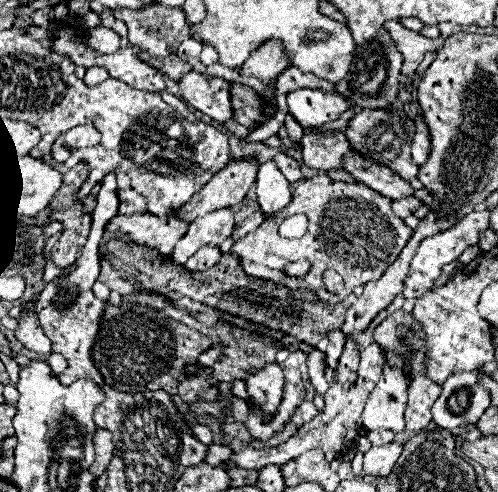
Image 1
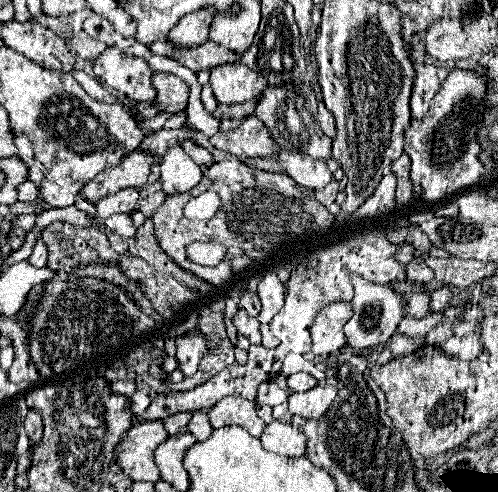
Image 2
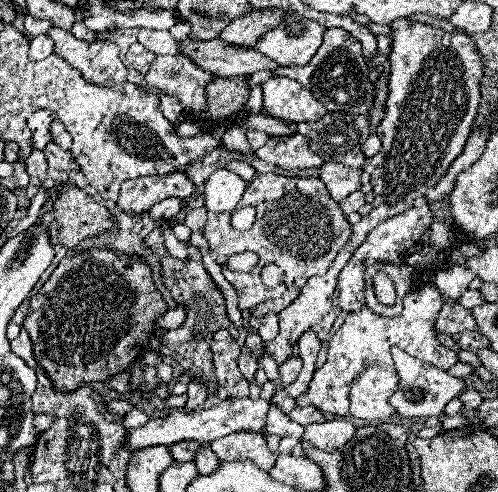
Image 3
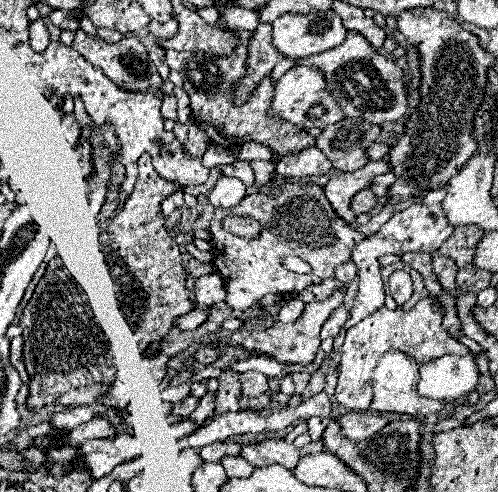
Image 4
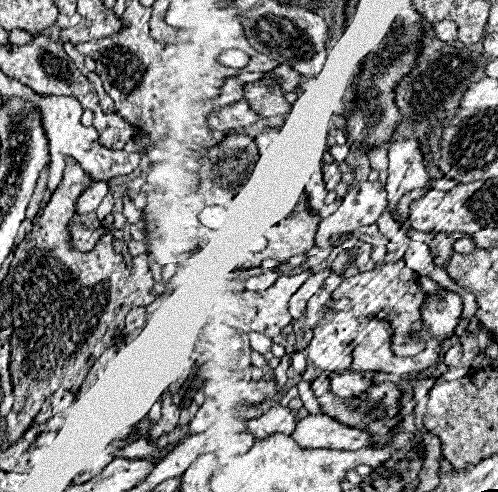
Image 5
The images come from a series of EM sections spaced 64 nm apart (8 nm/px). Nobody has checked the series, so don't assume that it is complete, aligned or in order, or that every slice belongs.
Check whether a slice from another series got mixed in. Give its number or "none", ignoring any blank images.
none

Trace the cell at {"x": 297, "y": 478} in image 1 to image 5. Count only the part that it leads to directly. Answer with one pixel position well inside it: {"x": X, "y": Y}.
{"x": 277, "y": 419}

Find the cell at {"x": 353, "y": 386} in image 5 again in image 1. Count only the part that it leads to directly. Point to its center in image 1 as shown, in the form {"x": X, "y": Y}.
{"x": 378, "y": 462}

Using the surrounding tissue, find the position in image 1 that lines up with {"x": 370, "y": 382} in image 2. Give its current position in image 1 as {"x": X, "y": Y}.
{"x": 462, "y": 457}

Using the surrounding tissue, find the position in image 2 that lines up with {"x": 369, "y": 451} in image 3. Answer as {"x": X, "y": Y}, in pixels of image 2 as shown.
{"x": 354, "y": 414}

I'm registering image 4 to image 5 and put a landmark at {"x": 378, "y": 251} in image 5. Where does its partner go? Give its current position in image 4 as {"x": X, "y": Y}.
{"x": 399, "y": 289}

